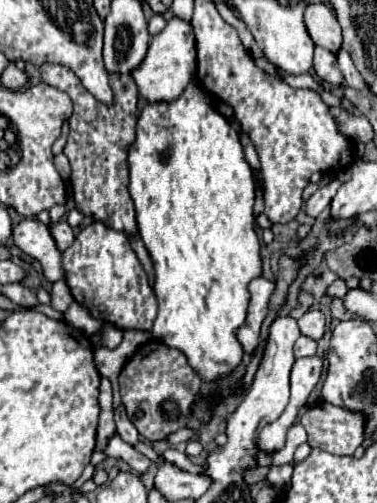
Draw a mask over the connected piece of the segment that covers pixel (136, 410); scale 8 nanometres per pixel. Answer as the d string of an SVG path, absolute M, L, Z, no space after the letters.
M150 340L126 362L126 366L120 370L118 382L126 414L148 442L164 440L176 430L188 426L190 406L200 390L200 378L188 366L182 352Z

